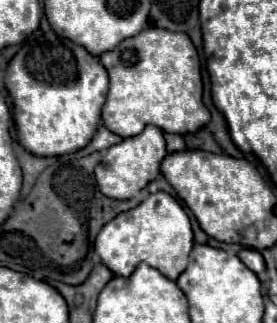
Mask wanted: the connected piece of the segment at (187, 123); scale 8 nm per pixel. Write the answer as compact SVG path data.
M147 28L127 38L117 50L99 56L109 72L109 94L103 106L103 122L121 138L141 134L149 124L171 134L193 134L209 122L209 110L203 106L201 64L197 50L187 34L161 28Z

